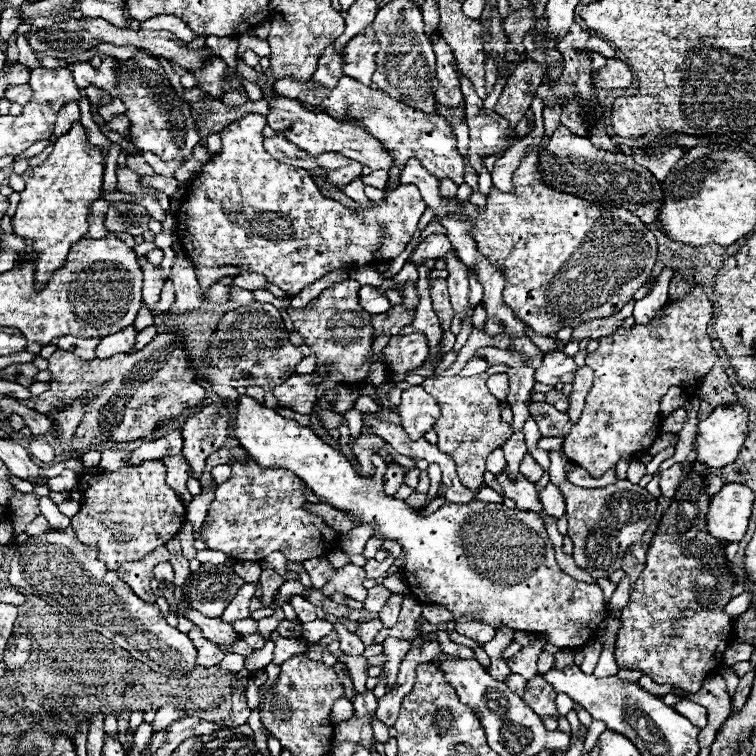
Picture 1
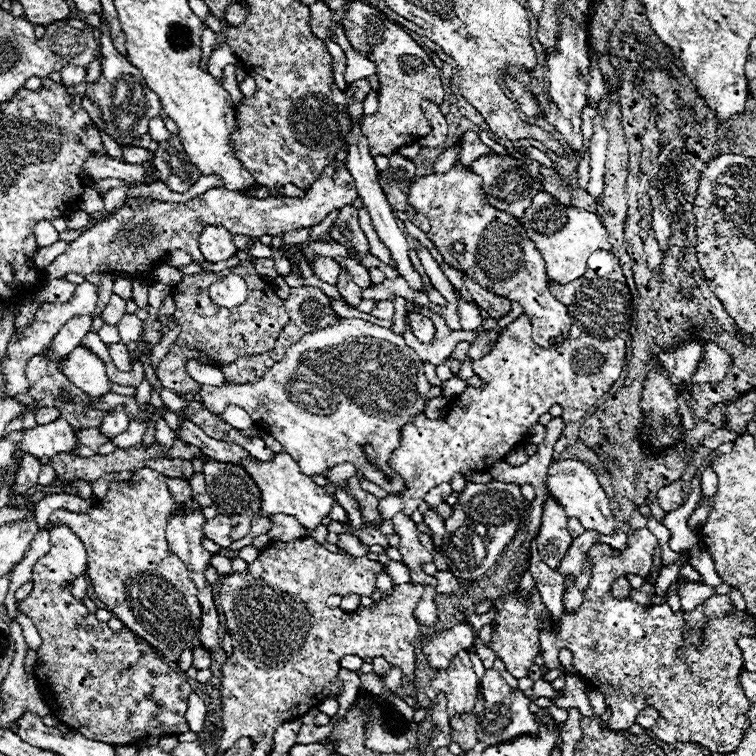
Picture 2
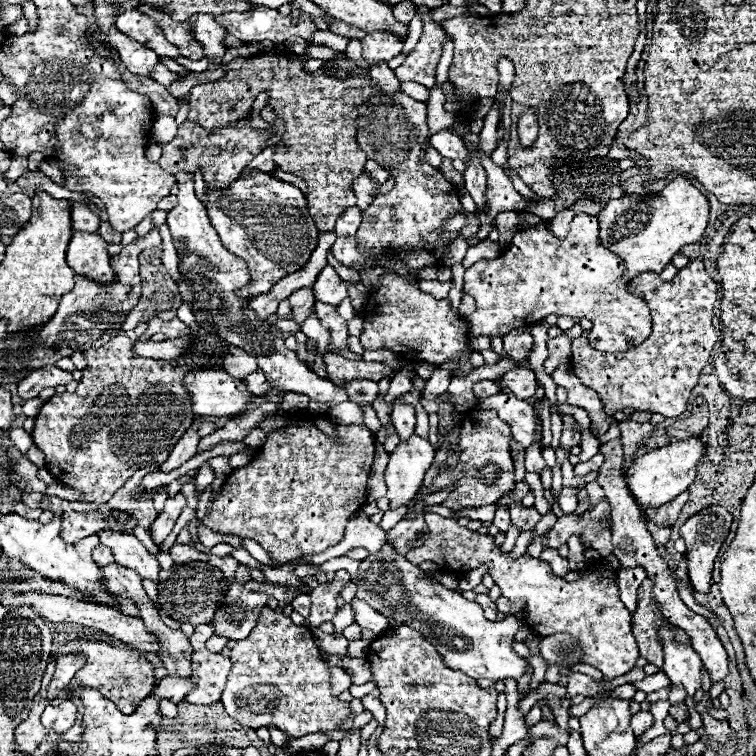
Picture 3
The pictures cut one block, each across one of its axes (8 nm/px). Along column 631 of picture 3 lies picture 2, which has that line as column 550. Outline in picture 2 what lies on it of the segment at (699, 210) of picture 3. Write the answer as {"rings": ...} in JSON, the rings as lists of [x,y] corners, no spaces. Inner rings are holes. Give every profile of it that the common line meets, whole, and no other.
{"rings":[[[538,192],[532,198],[532,206],[524,212],[522,226],[546,260],[548,278],[558,284],[568,284],[580,278],[586,272],[586,260],[592,252],[612,250],[612,244],[608,242],[608,230],[596,212],[588,212],[576,206],[562,206],[548,192]]]}

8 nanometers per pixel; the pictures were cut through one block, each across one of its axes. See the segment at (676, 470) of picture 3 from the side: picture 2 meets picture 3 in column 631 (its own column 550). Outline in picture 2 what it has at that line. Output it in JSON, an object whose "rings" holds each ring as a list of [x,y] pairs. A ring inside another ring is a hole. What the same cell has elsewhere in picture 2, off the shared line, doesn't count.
{"rings":[[[578,460],[552,462],[552,466],[548,468],[548,488],[550,488],[550,494],[554,494],[558,498],[558,502],[562,506],[566,506],[566,514],[570,518],[578,518],[586,530],[594,530],[594,532],[606,534],[606,536],[612,536],[616,532],[610,502],[606,498],[602,486],[598,484],[596,474],[582,462],[578,462]]]}

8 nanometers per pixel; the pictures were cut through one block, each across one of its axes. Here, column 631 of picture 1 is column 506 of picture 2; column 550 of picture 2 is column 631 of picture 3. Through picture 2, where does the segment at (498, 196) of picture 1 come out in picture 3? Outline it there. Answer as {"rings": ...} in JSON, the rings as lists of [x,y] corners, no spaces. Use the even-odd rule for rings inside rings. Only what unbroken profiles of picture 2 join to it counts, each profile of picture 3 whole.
{"rings":[[[580,214],[572,220],[570,232],[564,240],[554,238],[548,222],[534,230],[520,230],[514,234],[510,246],[500,258],[480,260],[464,272],[464,292],[476,300],[476,312],[468,316],[470,336],[504,336],[514,328],[536,324],[548,314],[568,314],[574,318],[588,318],[594,326],[588,334],[590,346],[600,352],[624,352],[636,344],[642,344],[650,336],[650,312],[648,306],[628,292],[628,282],[622,280],[624,262],[598,244],[598,218]]]}

